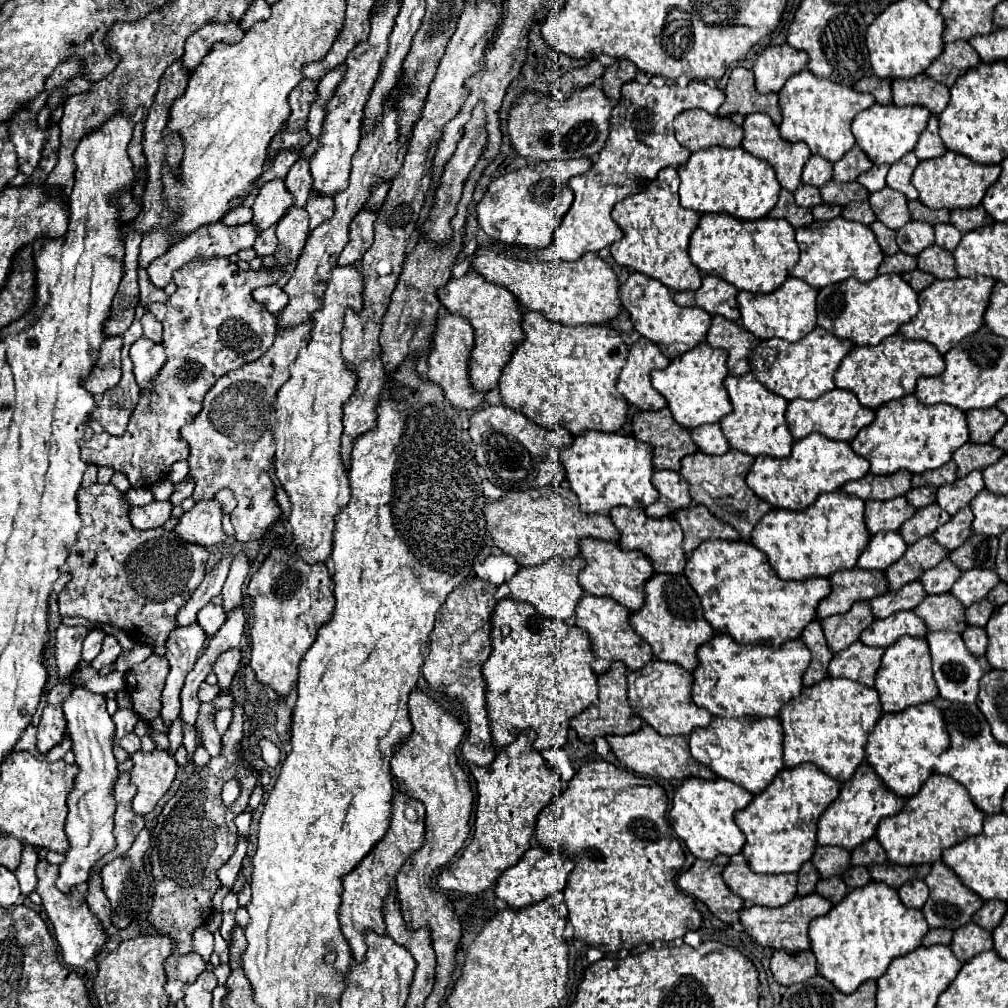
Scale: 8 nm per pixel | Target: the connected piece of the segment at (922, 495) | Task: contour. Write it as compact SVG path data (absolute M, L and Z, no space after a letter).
M921 486L921 488L911 488L905 494L905 498L913 508L923 508L935 502L935 494L937 494L935 486Z

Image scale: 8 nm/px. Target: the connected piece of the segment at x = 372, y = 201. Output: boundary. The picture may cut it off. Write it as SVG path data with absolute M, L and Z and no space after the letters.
M387 182L375 186L373 192L371 192L369 202L365 204L365 208L375 208L375 210L379 210L381 204L383 204L383 200L385 200L385 196L387 196L387 192L389 192L389 184L387 184Z

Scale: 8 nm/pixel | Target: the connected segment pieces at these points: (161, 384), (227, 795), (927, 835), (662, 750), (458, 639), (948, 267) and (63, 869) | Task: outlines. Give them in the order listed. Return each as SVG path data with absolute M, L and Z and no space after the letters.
M225 256L189 262L179 268L173 276L177 292L167 298L167 316L163 320L167 362L151 380L153 390L141 392L125 434L93 434L89 442L81 444L83 460L123 472L133 488L155 482L159 468L167 478L171 464L187 460L189 444L183 440L181 428L195 420L207 390L227 372L263 356L275 340L277 318L251 296L255 288L275 284L275 280L275 274L263 268L257 272L239 270Z
M239 778L229 780L229 782L223 786L223 804L225 804L227 808L231 808L233 802L237 800L239 792L241 792L241 782L239 782Z
M931 774L921 790L905 800L905 806L899 814L881 820L875 836L883 846L887 860L893 864L933 864L941 858L945 848L979 834L983 830L983 818L985 814L973 804L963 784L943 774Z
M643 724L637 732L625 734L625 736L605 736L611 752L617 756L617 760L627 768L633 770L635 774L647 774L647 776L657 776L665 780L683 780L687 776L697 776L697 778L717 778L707 766L699 764L693 760L689 754L687 746L687 736L661 736L657 730L651 726Z
M471 580L461 584L463 588L455 588L443 608L437 612L435 628L431 632L431 654L427 656L421 672L425 680L435 688L445 692L449 698L455 698L455 708L459 702L469 714L469 738L461 746L463 762L477 764L477 766L489 766L495 758L495 748L491 754L491 732L489 732L489 718L485 710L485 680L481 674L483 662L491 654L489 644L489 618L497 604L495 590L497 586L491 586L483 580Z
M937 244L919 252L917 260L919 260L919 270L933 274L935 278L957 278L953 254L949 250L943 250Z
M75 686L73 692L63 702L63 712L67 718L67 732L73 740L75 764L79 766L75 786L67 798L69 816L67 816L65 832L69 838L69 850L65 862L59 866L61 874L57 880L57 888L69 892L71 886L79 886L87 882L89 870L95 866L95 862L115 848L115 838L113 838L115 800L111 792L119 772L111 746L115 724L107 712L105 696L93 694L85 686Z

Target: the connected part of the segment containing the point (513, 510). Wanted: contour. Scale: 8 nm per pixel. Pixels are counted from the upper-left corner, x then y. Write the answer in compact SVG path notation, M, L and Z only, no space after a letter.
M563 484L509 490L503 498L485 504L483 512L495 546L501 552L513 556L521 566L537 566L551 558L575 558L579 554L581 538L597 538L607 542L619 540L619 532L615 530L611 518L603 514L581 512L575 492Z

